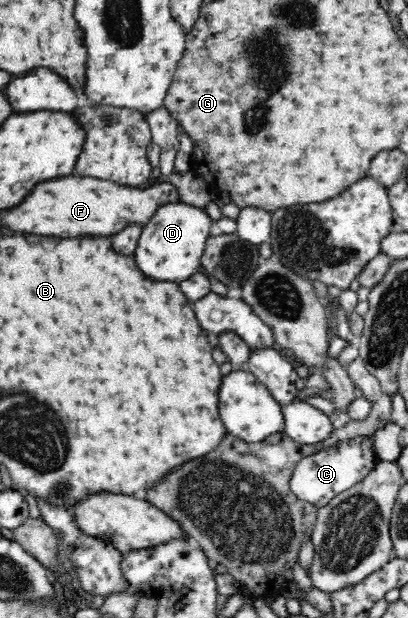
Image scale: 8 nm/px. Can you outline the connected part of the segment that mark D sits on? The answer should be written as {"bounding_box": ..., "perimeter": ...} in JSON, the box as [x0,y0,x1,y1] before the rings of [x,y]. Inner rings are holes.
{"bounding_box":[134,202,214,283],"perimeter":[[[182,202],[168,204],[168,207],[162,207],[158,211],[158,215],[141,229],[142,235],[139,237],[138,247],[134,251],[136,267],[140,271],[144,271],[144,275],[152,281],[182,283],[192,277],[197,272],[197,268],[201,266],[205,243],[214,232],[214,222],[206,212]]]}

